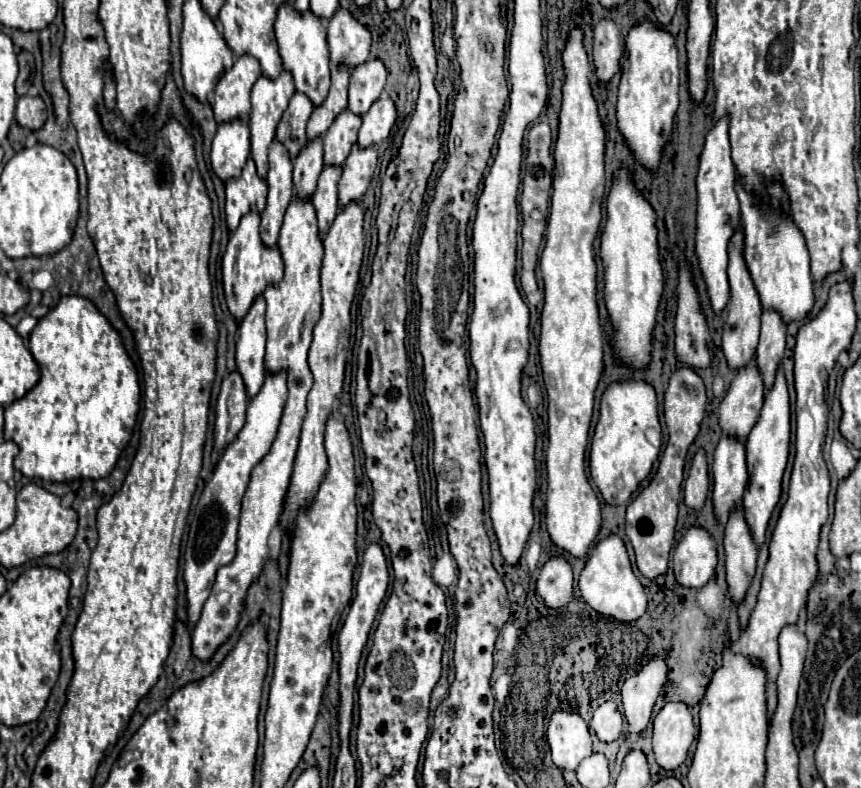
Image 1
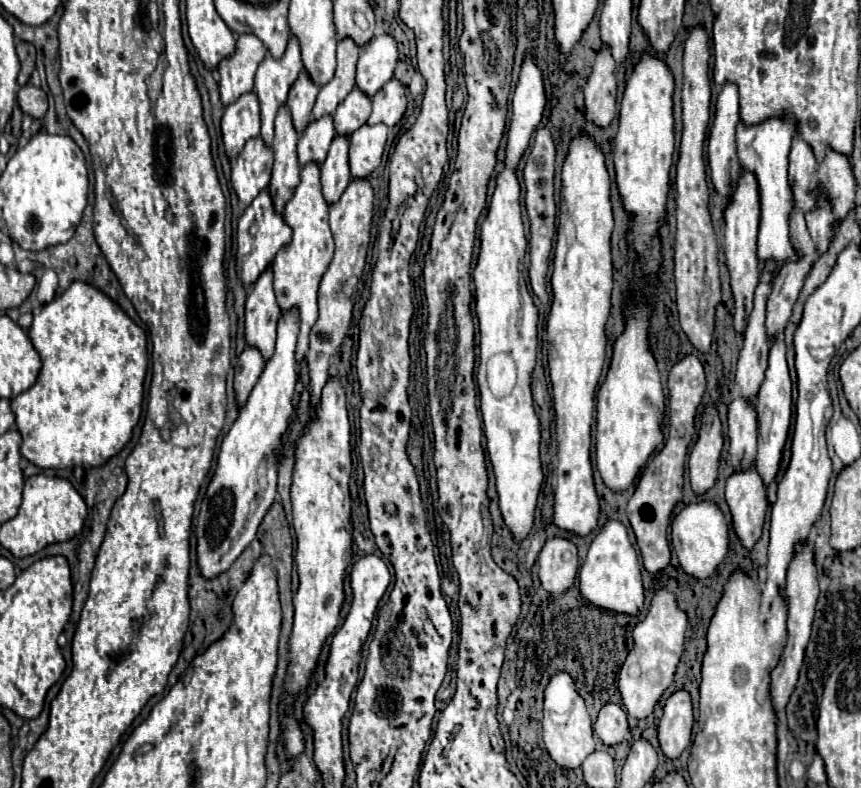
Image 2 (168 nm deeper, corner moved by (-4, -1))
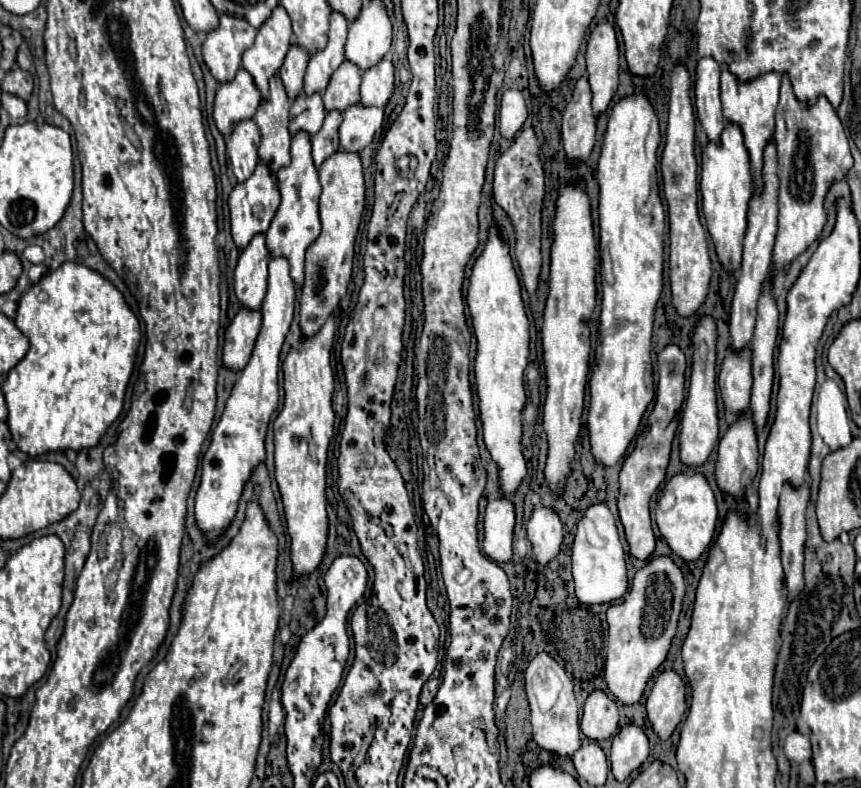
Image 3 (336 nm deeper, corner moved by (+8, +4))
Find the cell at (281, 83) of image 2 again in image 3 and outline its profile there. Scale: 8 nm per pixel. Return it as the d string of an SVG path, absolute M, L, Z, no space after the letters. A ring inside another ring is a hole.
M277 7L259 29L253 47L243 53L243 69L255 79L263 99L269 99L269 79L279 73L291 47L291 35L291 19L283 7Z

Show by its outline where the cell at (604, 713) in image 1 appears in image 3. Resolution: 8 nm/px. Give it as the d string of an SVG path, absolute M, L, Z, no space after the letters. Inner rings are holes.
M593 691L583 707L581 731L595 741L609 739L617 733L619 711L615 701L611 701L603 691Z

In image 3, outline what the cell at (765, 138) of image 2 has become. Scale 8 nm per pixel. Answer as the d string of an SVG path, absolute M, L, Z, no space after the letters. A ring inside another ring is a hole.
M721 67L721 103L723 103L723 115L729 123L735 123L741 127L743 137L745 137L745 147L751 157L751 169L753 169L753 185L755 193L761 193L761 159L765 151L765 143L773 137L773 127L775 127L775 109L779 103L779 85L781 85L781 75L779 73L765 73L749 83L737 81L727 67Z

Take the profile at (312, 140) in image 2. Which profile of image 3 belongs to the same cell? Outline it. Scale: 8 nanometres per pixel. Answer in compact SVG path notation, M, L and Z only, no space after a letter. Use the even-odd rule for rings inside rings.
M299 95L289 111L289 133L297 135L299 131L305 131L309 137L313 137L325 119L325 109L321 95Z

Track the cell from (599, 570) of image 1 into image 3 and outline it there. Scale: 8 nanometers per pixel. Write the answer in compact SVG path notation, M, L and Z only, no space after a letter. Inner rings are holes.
M603 503L589 507L577 525L573 543L573 579L575 579L577 599L587 605L617 601L627 591L629 581L627 581L623 545L617 533L615 519L609 507Z

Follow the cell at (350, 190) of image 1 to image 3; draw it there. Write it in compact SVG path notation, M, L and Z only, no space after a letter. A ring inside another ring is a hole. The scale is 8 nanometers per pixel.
M361 103L349 107L343 113L343 123L339 127L341 149L361 153L373 141L373 135L381 125L383 125L383 109L363 107Z

